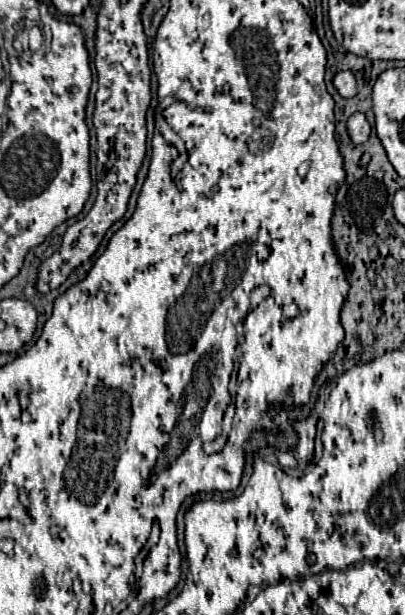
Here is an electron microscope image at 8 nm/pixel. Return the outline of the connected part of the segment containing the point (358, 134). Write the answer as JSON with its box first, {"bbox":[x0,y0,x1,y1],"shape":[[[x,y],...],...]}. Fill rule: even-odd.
{"bbox":[347,113,371,143],"shape":[[[353,113],[347,121],[347,131],[353,143],[365,143],[365,139],[369,139],[371,133],[367,117],[363,113]]]}

